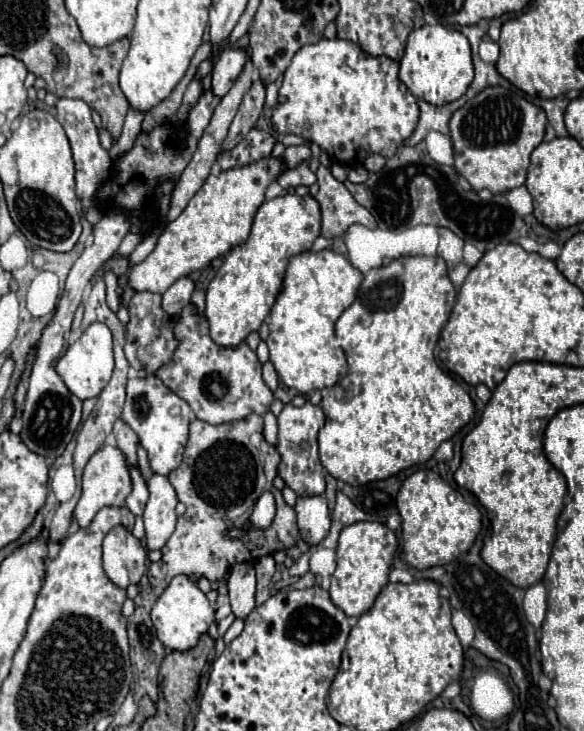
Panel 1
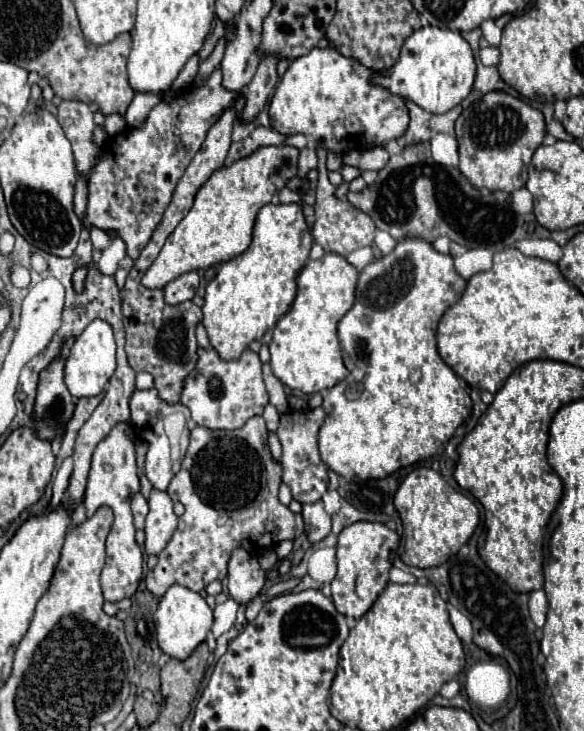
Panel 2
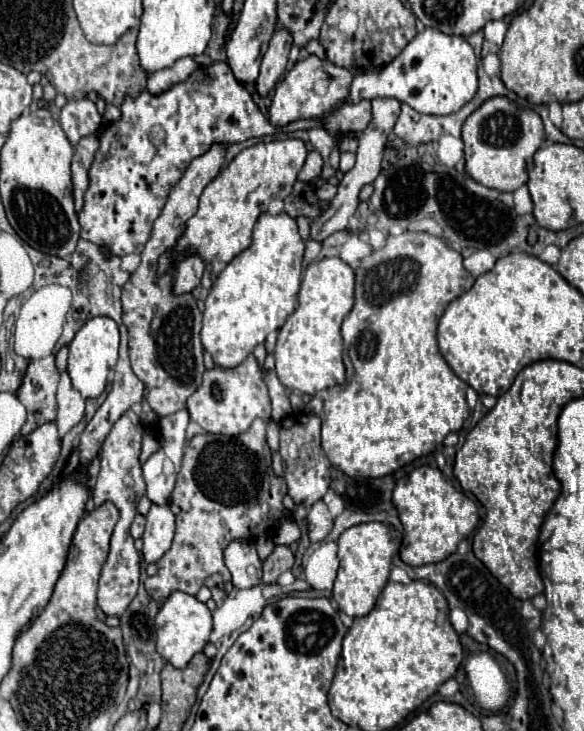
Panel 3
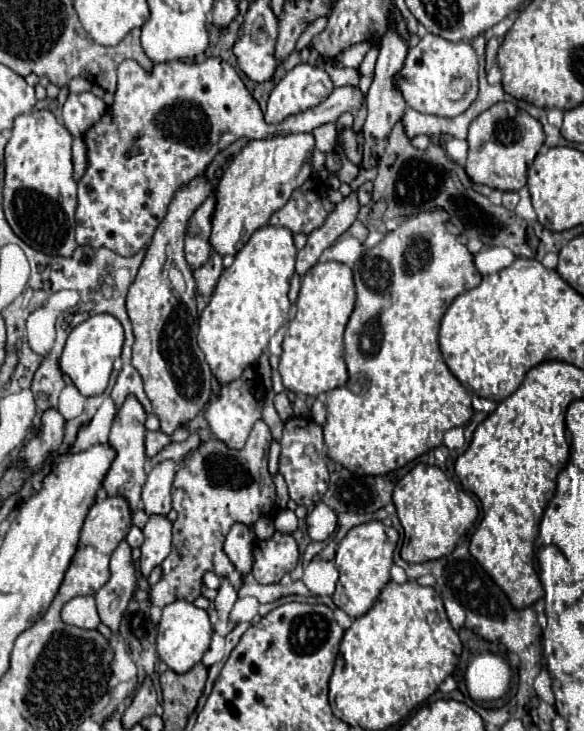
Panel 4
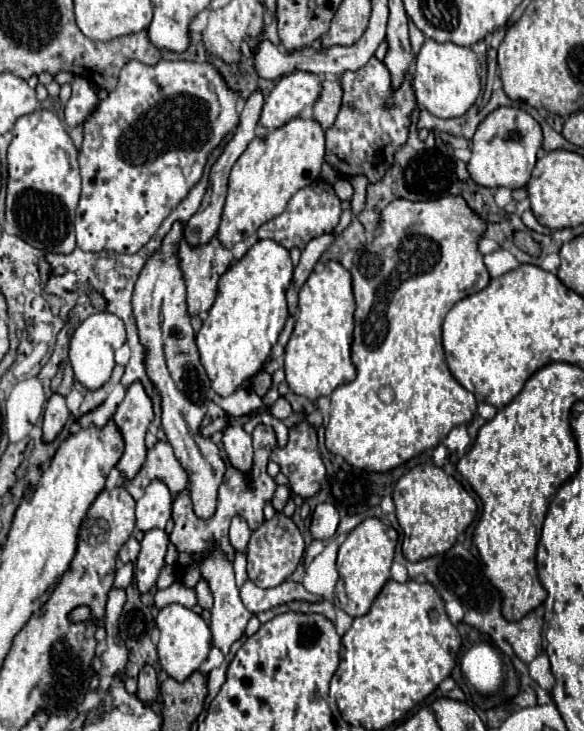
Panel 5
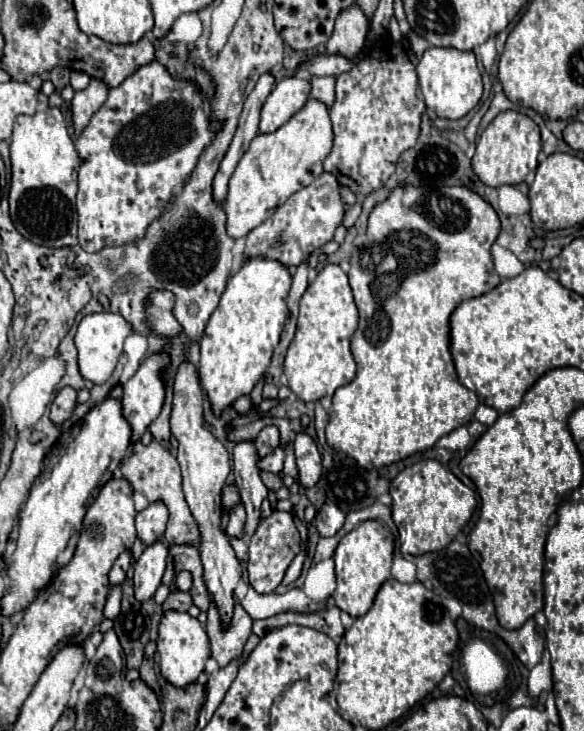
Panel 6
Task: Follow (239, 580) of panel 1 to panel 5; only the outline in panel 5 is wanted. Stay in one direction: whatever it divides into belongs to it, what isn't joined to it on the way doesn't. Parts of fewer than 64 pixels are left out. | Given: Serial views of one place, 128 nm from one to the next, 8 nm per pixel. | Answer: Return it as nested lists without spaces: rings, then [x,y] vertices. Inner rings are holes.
[[[234,516],[232,524],[230,524],[230,544],[234,546],[234,550],[246,552],[248,540],[250,540],[250,528],[248,528],[246,520],[242,516]]]

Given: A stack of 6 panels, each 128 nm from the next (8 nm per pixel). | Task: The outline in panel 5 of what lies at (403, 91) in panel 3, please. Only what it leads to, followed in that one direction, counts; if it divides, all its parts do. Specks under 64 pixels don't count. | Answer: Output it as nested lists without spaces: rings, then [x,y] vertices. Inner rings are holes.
[[[426,38],[416,58],[416,78],[412,88],[416,102],[438,118],[456,118],[466,114],[480,94],[476,54],[472,52],[472,48],[462,48],[452,42],[440,44]],[[138,60],[128,62],[120,72],[118,86],[84,122],[84,142],[80,146],[82,194],[74,220],[78,248],[84,252],[138,252],[156,234],[170,210],[176,208],[200,180],[208,154],[236,128],[236,98],[238,94],[226,88],[222,76],[210,64],[160,60],[154,66],[146,66]]]

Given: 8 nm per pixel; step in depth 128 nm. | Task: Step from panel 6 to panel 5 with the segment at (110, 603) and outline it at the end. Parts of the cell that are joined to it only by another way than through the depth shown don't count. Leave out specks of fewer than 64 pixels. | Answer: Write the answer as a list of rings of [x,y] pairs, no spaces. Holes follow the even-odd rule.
[[[129,562],[121,565],[115,574],[113,585],[126,589],[134,580],[134,564]]]

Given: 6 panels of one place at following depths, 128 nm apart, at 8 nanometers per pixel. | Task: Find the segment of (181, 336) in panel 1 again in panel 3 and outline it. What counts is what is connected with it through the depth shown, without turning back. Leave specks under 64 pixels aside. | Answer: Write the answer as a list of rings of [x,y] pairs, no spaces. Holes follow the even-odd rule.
[[[248,356],[240,366],[224,370],[214,368],[206,370],[202,386],[188,398],[188,412],[190,420],[198,422],[210,434],[224,434],[224,436],[240,436],[244,434],[256,418],[270,420],[270,396],[262,378],[262,370],[256,364],[254,356]]]

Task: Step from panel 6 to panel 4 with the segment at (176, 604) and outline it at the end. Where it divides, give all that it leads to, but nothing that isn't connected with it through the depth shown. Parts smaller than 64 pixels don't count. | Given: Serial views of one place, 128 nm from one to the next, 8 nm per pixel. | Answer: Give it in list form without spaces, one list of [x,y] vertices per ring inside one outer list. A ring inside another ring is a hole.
[[[258,420],[250,432],[250,438],[242,450],[230,450],[220,440],[212,440],[202,444],[198,450],[192,450],[188,458],[180,464],[178,474],[174,478],[172,488],[172,508],[178,512],[178,520],[172,528],[172,552],[162,562],[162,580],[152,588],[150,602],[152,606],[164,608],[166,604],[174,600],[186,600],[194,602],[200,596],[202,588],[202,576],[204,572],[212,570],[218,576],[228,576],[234,570],[234,564],[228,560],[226,552],[222,550],[224,538],[234,522],[242,522],[246,526],[252,526],[260,516],[272,514],[276,488],[272,484],[272,476],[268,474],[268,448],[272,444],[270,428]]]

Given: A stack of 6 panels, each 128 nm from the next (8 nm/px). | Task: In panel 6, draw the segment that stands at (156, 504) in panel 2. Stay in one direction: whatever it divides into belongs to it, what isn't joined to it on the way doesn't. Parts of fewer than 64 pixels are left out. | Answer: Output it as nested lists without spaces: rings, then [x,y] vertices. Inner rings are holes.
[[[156,542],[144,548],[140,560],[134,566],[134,596],[140,602],[146,602],[154,596],[160,586],[162,574],[166,570],[168,548],[162,542]]]

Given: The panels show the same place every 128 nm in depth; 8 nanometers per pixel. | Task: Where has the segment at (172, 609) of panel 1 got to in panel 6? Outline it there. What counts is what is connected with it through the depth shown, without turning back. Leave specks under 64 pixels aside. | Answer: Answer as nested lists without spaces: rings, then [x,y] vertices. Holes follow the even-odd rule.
[[[174,610],[164,612],[160,620],[160,636],[156,644],[160,656],[160,672],[176,688],[184,688],[196,682],[198,674],[204,670],[206,660],[210,658],[210,644],[204,626],[186,612],[174,612]]]

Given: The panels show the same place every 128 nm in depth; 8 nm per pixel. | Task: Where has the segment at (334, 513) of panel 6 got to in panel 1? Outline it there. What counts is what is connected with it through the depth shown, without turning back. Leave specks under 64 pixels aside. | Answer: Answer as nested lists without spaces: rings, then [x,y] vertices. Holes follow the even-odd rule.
[[[324,496],[298,498],[294,506],[298,514],[298,528],[306,544],[320,544],[330,530],[330,510]]]

